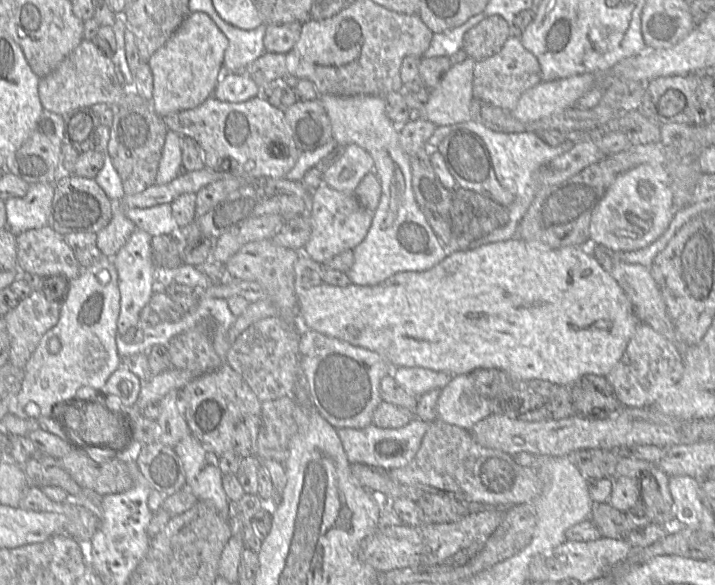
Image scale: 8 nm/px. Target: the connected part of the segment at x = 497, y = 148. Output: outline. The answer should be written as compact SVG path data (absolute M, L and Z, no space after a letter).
M470 120L452 125L437 126L434 134L427 142L427 147L429 147L430 150L437 149L439 144L448 134L460 129L469 130L477 134L483 140L488 150L489 157L496 174L495 176L500 184L514 196L513 202L508 206L509 222L504 227L494 230L480 239L472 241L468 250L489 243L507 241L518 236L519 223L540 188L538 182L539 169L554 158L569 151L573 147L574 143L592 141L589 131L572 131L566 133L568 140L558 146L550 146L534 132L502 133L491 130L479 122Z

